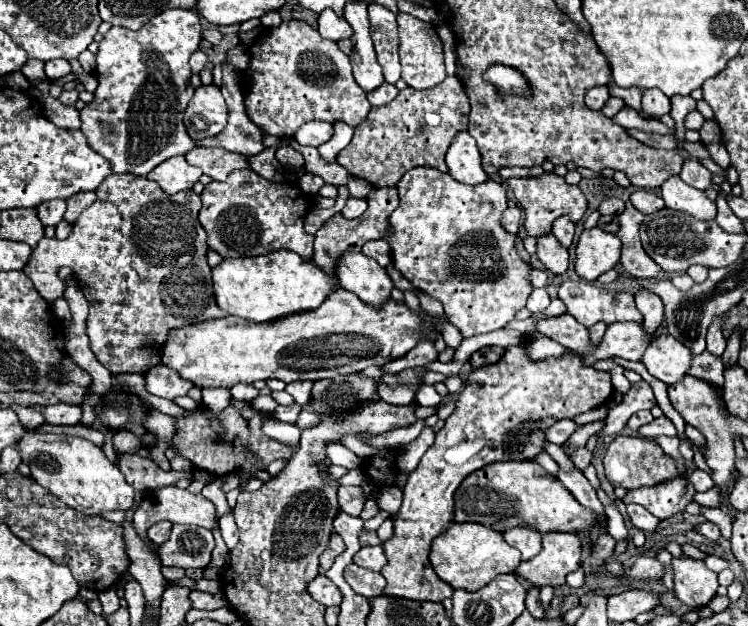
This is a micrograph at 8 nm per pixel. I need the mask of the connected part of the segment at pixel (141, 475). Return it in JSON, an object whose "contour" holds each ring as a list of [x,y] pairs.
{"contour":[[[119,455],[117,459],[119,471],[125,475],[127,483],[135,491],[149,491],[149,489],[159,489],[165,485],[173,485],[177,479],[189,478],[193,480],[193,471],[189,473],[177,471],[163,471],[157,467],[155,461],[141,457],[141,455]]]}

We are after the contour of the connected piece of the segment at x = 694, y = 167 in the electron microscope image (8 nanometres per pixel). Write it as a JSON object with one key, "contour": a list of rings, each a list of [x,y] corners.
{"contour":[[[697,159],[685,161],[685,163],[683,163],[683,169],[681,169],[681,173],[679,173],[679,177],[681,177],[687,185],[691,185],[691,187],[697,187],[697,189],[701,189],[701,191],[705,191],[705,189],[715,189],[719,195],[723,195],[721,187],[713,183],[711,171],[705,169]]]}

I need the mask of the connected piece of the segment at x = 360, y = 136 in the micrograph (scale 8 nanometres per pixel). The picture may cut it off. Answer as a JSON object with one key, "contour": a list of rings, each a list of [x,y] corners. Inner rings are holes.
{"contour":[[[445,77],[445,81],[439,83],[437,87],[423,89],[423,91],[405,87],[403,91],[399,91],[399,95],[391,103],[373,107],[369,111],[367,119],[355,127],[353,141],[337,155],[337,163],[345,167],[351,175],[369,181],[373,187],[397,185],[399,177],[403,177],[407,169],[413,169],[419,165],[447,171],[447,165],[445,165],[447,145],[451,143],[451,137],[455,137],[459,129],[467,127],[467,113],[469,113],[469,99],[463,93],[463,85],[457,77]]]}

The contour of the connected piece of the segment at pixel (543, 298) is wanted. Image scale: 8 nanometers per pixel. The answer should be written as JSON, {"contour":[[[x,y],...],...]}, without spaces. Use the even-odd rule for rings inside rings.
{"contour":[[[533,289],[531,291],[531,295],[529,295],[529,299],[527,299],[527,309],[531,311],[531,313],[541,313],[541,311],[545,311],[547,307],[549,307],[549,293],[545,291],[545,289]]]}

